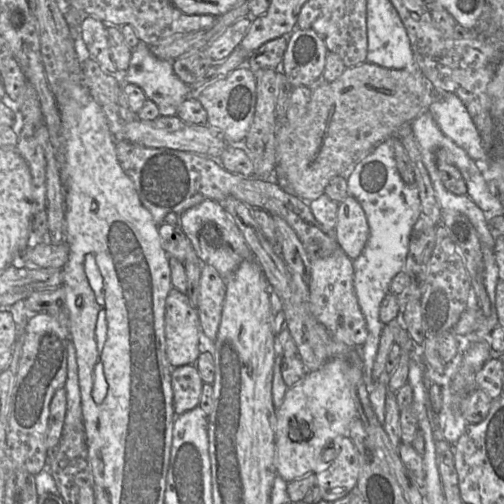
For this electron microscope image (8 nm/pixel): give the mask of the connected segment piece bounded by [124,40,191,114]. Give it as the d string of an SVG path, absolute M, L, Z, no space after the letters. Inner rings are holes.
M140 40L132 50L124 80L140 87L147 99L159 107L161 114L175 114L191 91L173 70L173 61L156 57L149 46Z

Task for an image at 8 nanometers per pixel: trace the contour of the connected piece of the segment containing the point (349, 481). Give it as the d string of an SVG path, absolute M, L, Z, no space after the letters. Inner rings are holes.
M348 435L336 437L327 448L334 448L336 458L326 470L316 474L316 486L322 500L335 501L356 490L360 472L359 453Z

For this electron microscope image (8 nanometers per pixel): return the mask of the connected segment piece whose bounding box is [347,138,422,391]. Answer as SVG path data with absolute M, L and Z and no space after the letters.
M392 138L378 144L369 154L360 160L352 169L347 178L348 194L353 196L362 206L369 225L370 234L362 253L353 259L354 289L360 309L364 315L367 326L367 339L359 348L363 361L363 380L369 388L374 384L372 370L377 355L383 324L379 318L380 306L389 292L392 279L400 271L403 271L407 254L409 252L409 240L412 228L422 214L419 189L415 183L407 184L398 172L392 147Z

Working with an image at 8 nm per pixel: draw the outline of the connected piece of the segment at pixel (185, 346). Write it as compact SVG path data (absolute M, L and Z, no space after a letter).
M174 287L171 288L166 298L165 340L166 356L172 368L195 364L200 353L205 350L197 308L192 305L186 293Z

